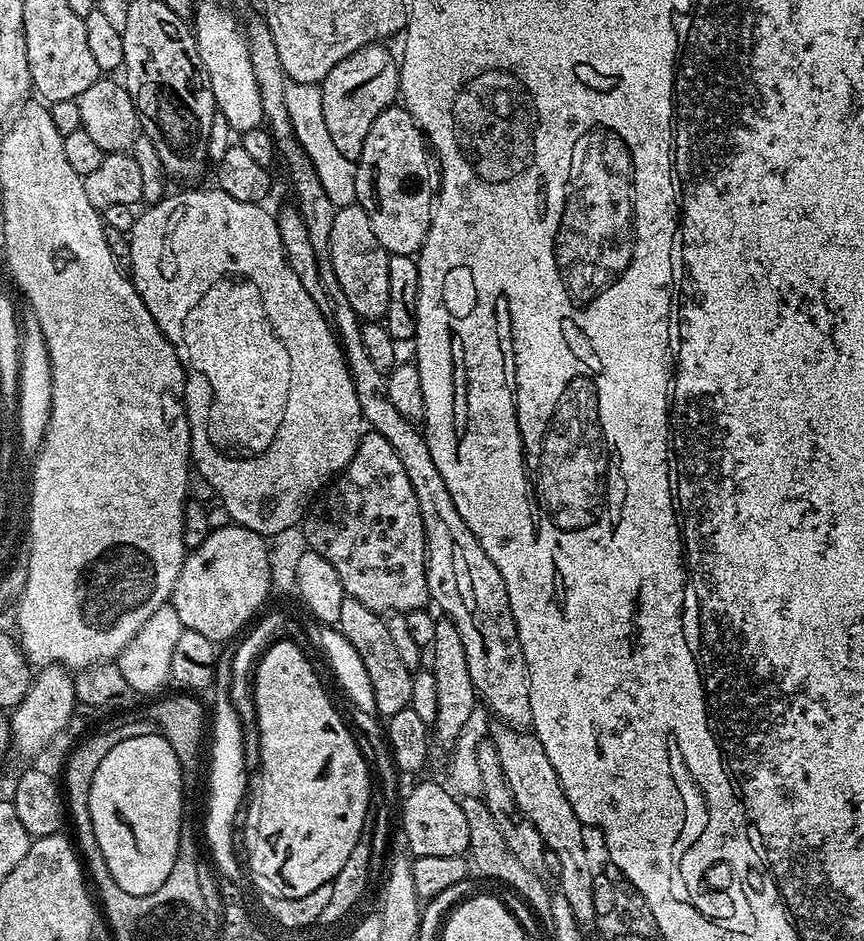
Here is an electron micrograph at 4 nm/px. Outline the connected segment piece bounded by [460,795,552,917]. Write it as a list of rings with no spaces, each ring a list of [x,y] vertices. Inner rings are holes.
[[[465,795],[460,800],[460,805],[466,814],[466,826],[470,826],[470,842],[466,855],[475,875],[477,872],[480,876],[489,876],[492,880],[501,880],[502,883],[509,884],[522,899],[528,900],[527,907],[532,907],[537,912],[532,911],[537,917],[547,917],[552,910],[550,888],[544,885],[545,881],[541,877],[526,870],[526,866],[522,866],[522,862],[514,858],[514,854],[510,854],[510,846],[506,846],[506,838],[502,838],[500,827],[494,822],[494,814],[490,814],[483,799],[480,796]]]

